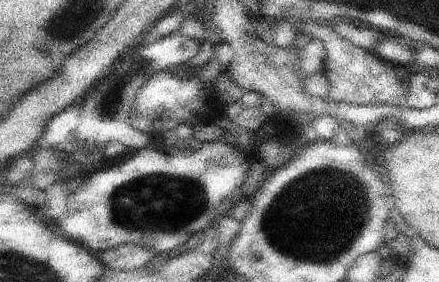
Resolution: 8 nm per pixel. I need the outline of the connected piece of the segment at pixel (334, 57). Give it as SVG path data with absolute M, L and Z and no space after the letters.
M301 22L301 30L303 29L306 34L309 34L307 29L313 29L311 35L325 43L327 59L325 59L322 73L329 82L329 99L333 103L349 103L349 105L357 103L357 105L372 106L382 103L393 107L405 106L405 101L409 98L413 73L409 73L403 65L381 59L379 55L371 53L370 50L343 39L326 22Z

